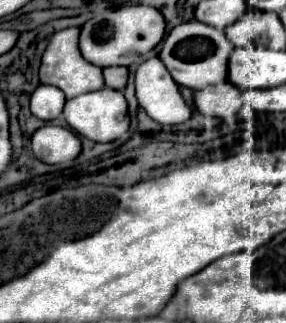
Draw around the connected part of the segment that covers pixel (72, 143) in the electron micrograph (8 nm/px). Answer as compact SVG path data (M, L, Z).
M44 125L32 135L32 151L40 161L60 165L74 161L82 153L82 141L66 127Z

